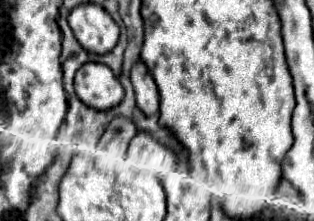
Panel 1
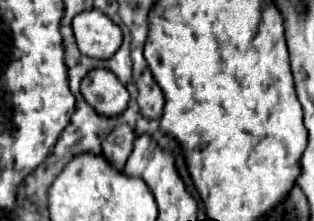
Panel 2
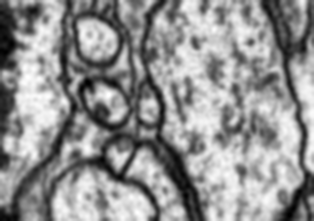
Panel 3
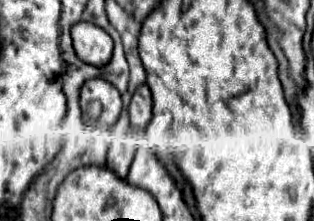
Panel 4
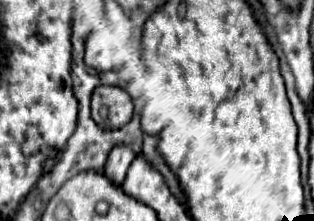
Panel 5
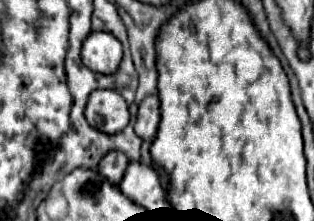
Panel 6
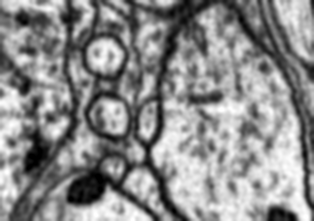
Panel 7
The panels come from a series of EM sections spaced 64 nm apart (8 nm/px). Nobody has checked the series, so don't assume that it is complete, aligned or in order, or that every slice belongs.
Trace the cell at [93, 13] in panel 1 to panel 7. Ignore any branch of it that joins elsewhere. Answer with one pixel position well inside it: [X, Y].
[105, 56]

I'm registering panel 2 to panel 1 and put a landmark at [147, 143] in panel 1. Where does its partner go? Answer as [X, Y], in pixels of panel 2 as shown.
[152, 141]

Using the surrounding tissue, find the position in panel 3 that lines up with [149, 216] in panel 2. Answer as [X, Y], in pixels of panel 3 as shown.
[149, 213]

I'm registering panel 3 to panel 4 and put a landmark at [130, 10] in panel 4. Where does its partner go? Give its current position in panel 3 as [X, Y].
[138, 7]

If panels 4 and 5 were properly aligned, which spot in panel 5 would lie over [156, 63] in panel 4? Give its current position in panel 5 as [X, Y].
[157, 60]

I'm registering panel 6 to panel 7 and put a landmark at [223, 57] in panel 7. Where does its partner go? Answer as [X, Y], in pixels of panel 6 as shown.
[222, 58]

